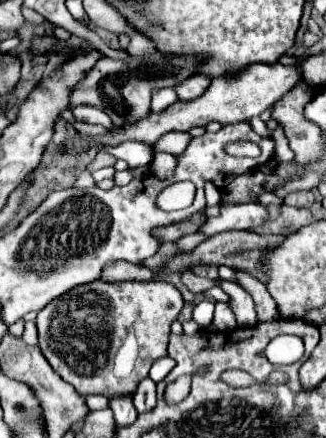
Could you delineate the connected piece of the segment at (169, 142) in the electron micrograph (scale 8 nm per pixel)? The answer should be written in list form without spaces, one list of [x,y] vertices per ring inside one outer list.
[[[167,132],[165,136],[161,136],[153,144],[153,148],[155,148],[155,152],[169,152],[169,154],[180,155],[185,152],[189,142],[191,142],[189,132]]]

